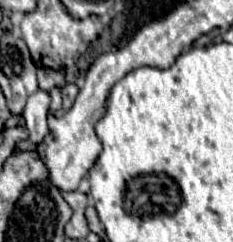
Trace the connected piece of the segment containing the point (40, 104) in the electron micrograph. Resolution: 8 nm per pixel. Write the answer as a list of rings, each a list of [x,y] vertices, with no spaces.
[[[37,90],[35,94],[29,96],[27,106],[23,110],[23,118],[29,130],[29,140],[19,142],[17,148],[19,150],[35,150],[37,142],[43,142],[43,138],[47,136],[47,116],[49,116],[49,92],[45,90]]]

